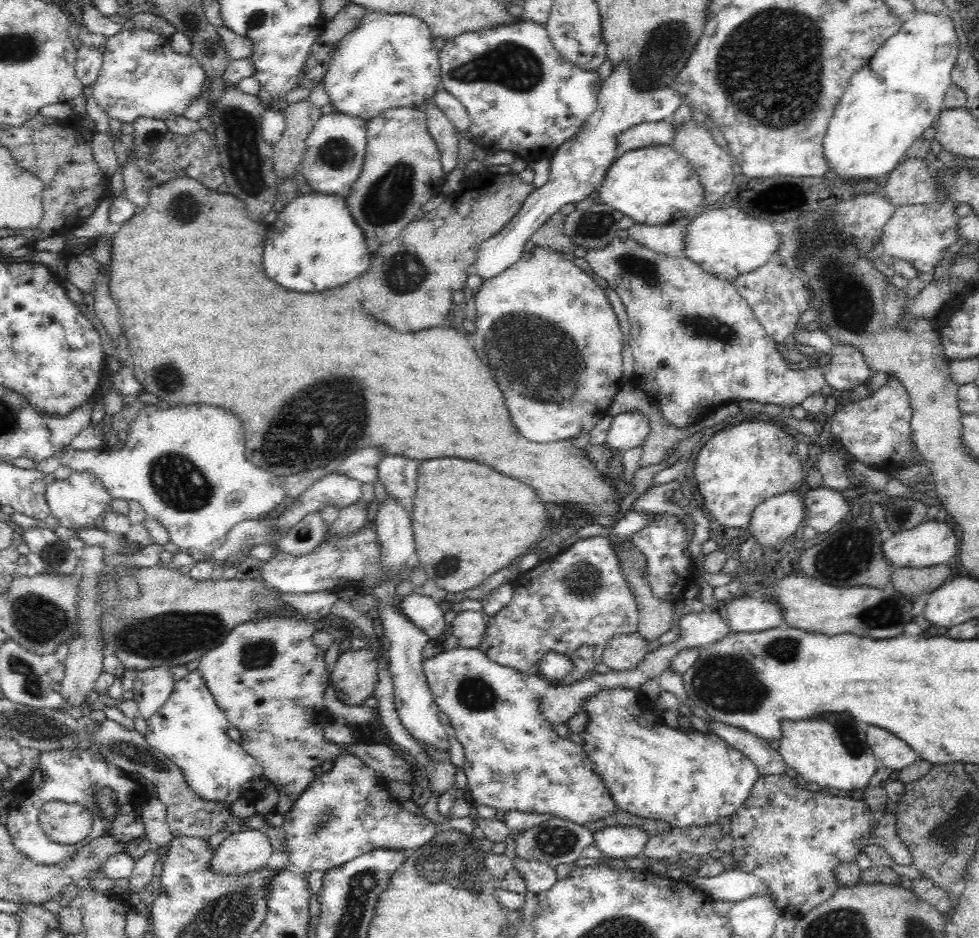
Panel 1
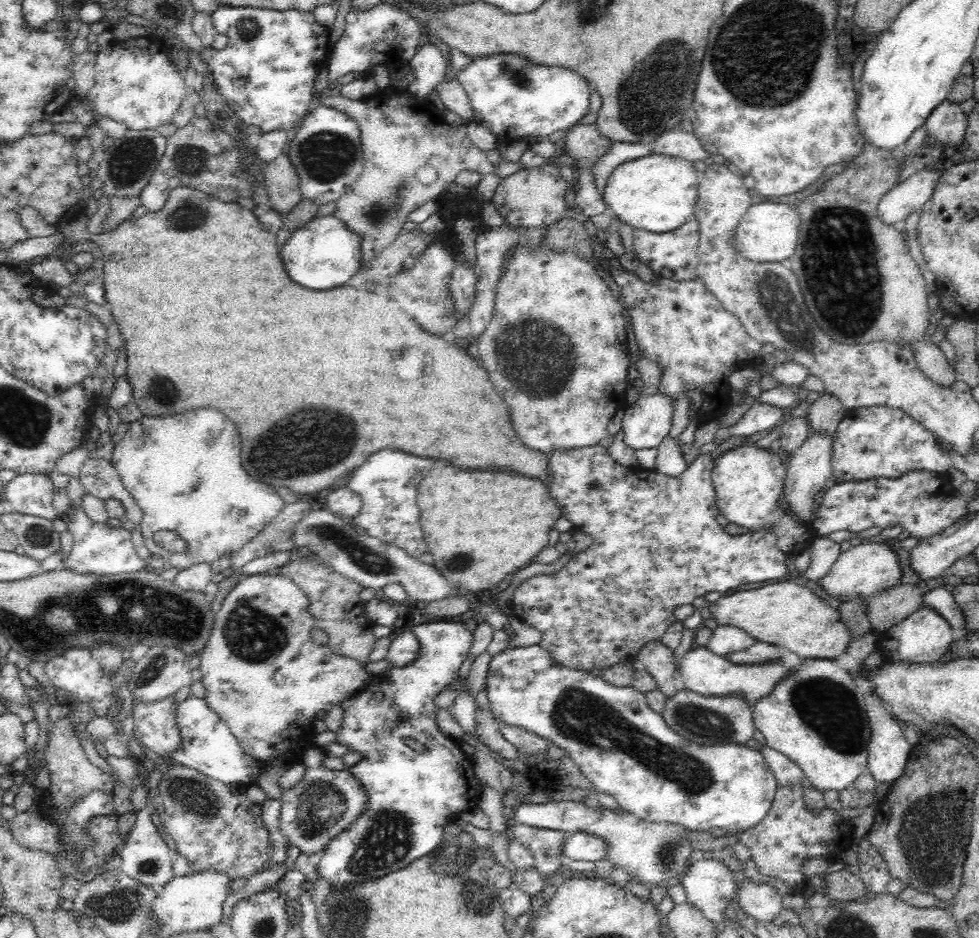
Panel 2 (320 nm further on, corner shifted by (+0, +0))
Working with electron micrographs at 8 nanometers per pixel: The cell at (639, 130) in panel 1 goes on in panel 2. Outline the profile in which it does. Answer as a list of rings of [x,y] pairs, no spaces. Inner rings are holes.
[[[669,130],[663,132],[654,142],[653,152],[660,155],[674,156],[692,162],[703,161],[710,157],[704,150],[700,139],[689,132]]]

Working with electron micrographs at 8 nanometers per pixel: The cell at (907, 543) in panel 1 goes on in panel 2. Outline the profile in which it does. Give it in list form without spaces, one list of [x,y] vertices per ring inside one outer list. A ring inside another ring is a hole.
[[[878,539],[864,541],[858,546],[851,546],[847,551],[841,551],[829,570],[817,581],[818,585],[827,595],[840,602],[851,601],[856,597],[874,596],[898,586],[901,578],[898,556],[894,553],[892,544]]]

